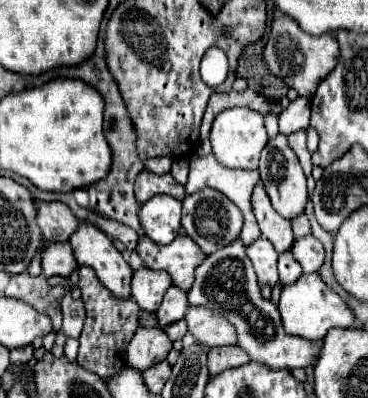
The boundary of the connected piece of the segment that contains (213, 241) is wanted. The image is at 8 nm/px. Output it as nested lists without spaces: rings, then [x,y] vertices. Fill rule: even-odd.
[[[203,189],[183,199],[181,227],[185,229],[187,237],[191,237],[203,249],[203,253],[211,255],[215,253],[215,249],[223,249],[223,245],[231,245],[231,241],[237,241],[243,227],[243,215],[239,217],[239,207],[233,201],[227,201],[223,193],[215,189]]]

